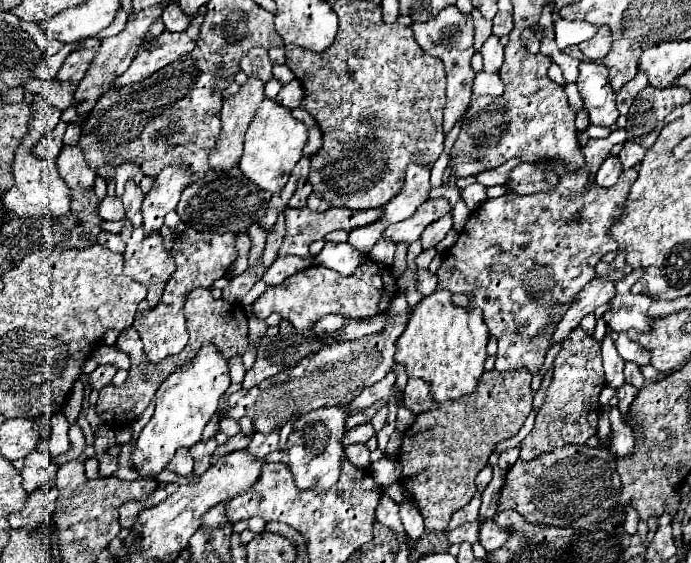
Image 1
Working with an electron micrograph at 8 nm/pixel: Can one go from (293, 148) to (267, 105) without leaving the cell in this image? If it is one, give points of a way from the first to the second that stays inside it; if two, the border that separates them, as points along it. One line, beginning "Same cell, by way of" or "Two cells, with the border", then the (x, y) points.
Same cell, by way of (287, 144)

